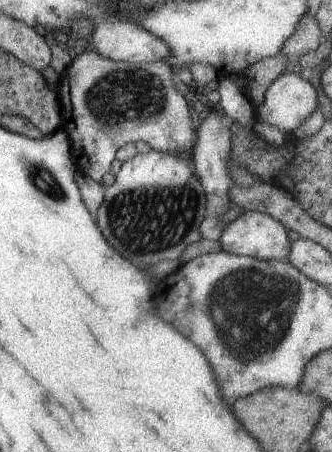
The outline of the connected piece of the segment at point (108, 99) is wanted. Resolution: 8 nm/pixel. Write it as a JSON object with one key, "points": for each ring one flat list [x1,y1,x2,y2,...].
{"points":[[86,49,77,55,59,75,57,96,61,105,62,123,70,142,70,159,73,159,76,171,85,173,88,178,100,183,104,173,109,172,109,162,115,158,115,151,128,142,144,142,152,149,178,154,191,149,195,142,195,129,190,129,189,108,183,95,172,84,170,68,172,62,158,60,152,63,115,62]]}

